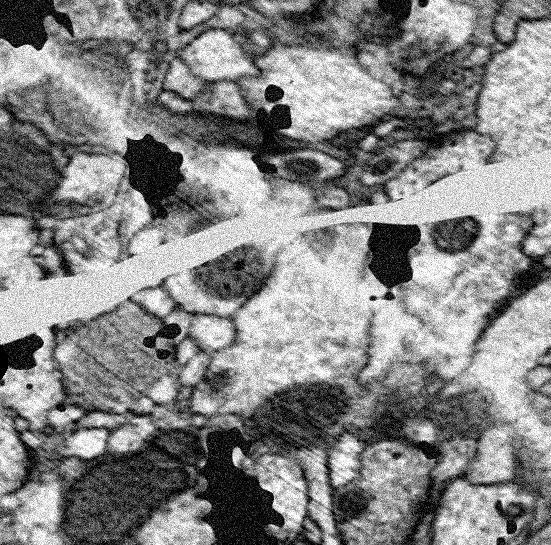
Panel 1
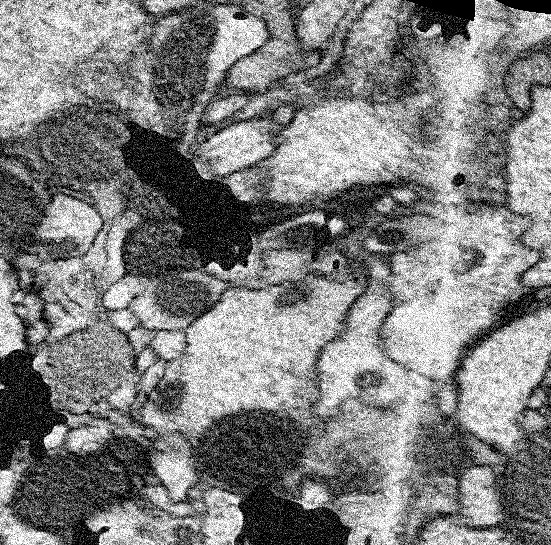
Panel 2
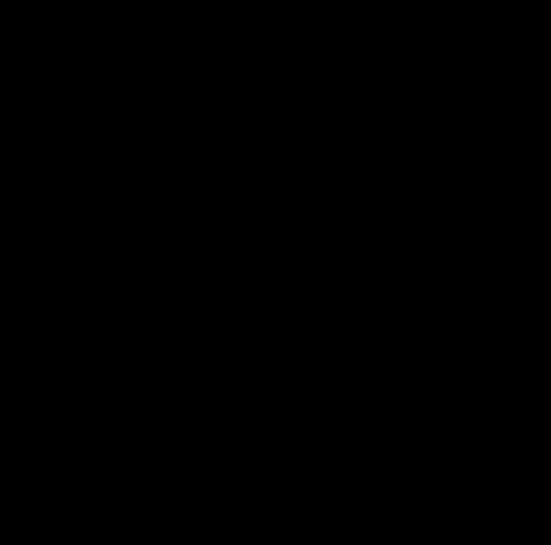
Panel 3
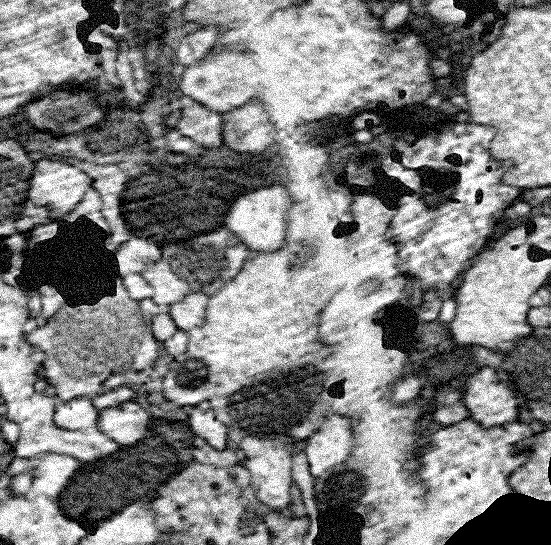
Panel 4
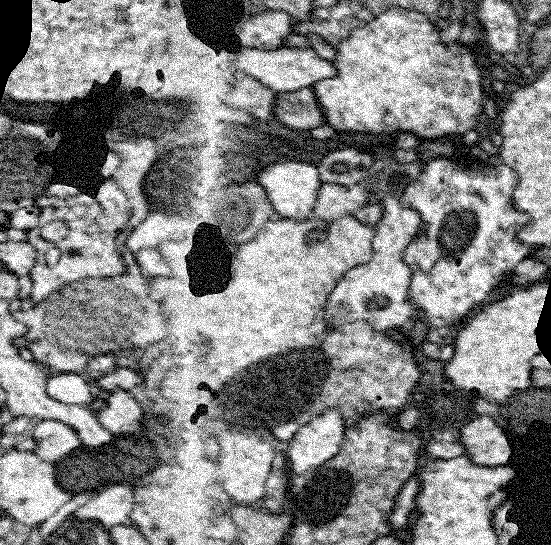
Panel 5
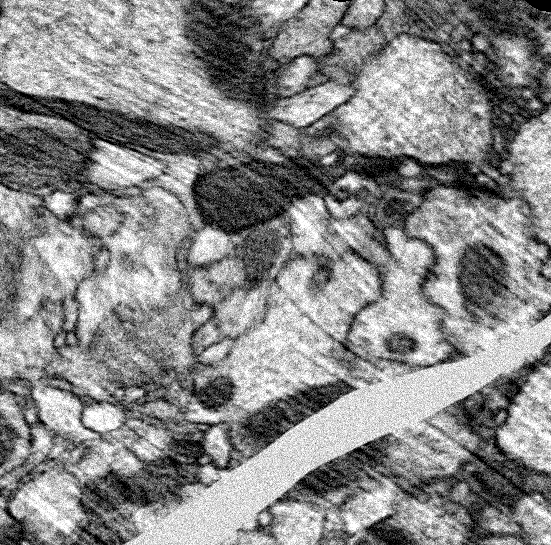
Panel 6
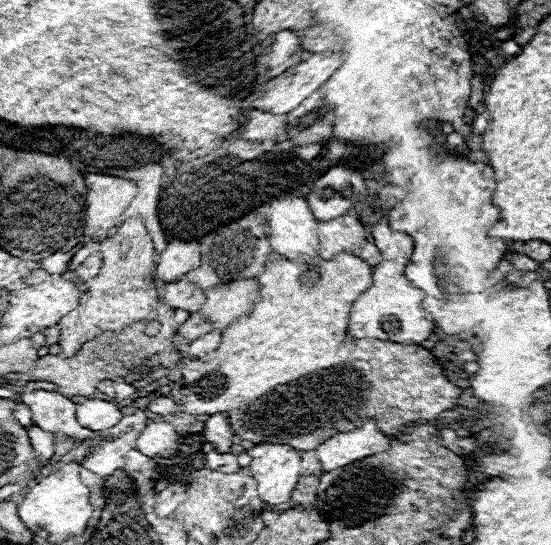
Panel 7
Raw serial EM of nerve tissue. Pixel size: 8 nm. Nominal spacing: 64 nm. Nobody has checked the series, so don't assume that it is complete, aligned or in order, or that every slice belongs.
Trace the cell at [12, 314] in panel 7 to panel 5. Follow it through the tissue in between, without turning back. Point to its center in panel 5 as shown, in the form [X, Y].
[19, 256]

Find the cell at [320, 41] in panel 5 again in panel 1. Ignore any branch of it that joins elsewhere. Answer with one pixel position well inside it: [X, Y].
[258, 44]

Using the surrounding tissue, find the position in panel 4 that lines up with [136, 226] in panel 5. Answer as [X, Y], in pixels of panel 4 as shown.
[125, 250]

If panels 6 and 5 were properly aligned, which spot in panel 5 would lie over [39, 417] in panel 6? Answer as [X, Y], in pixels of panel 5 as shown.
[2, 384]

